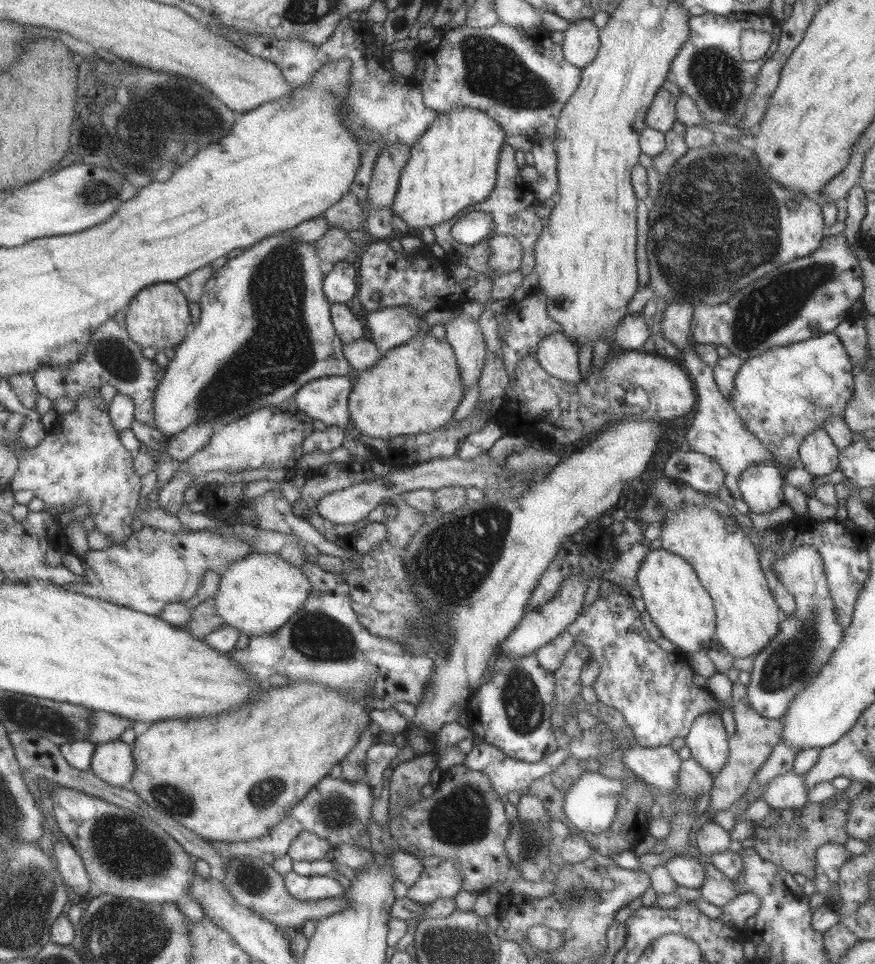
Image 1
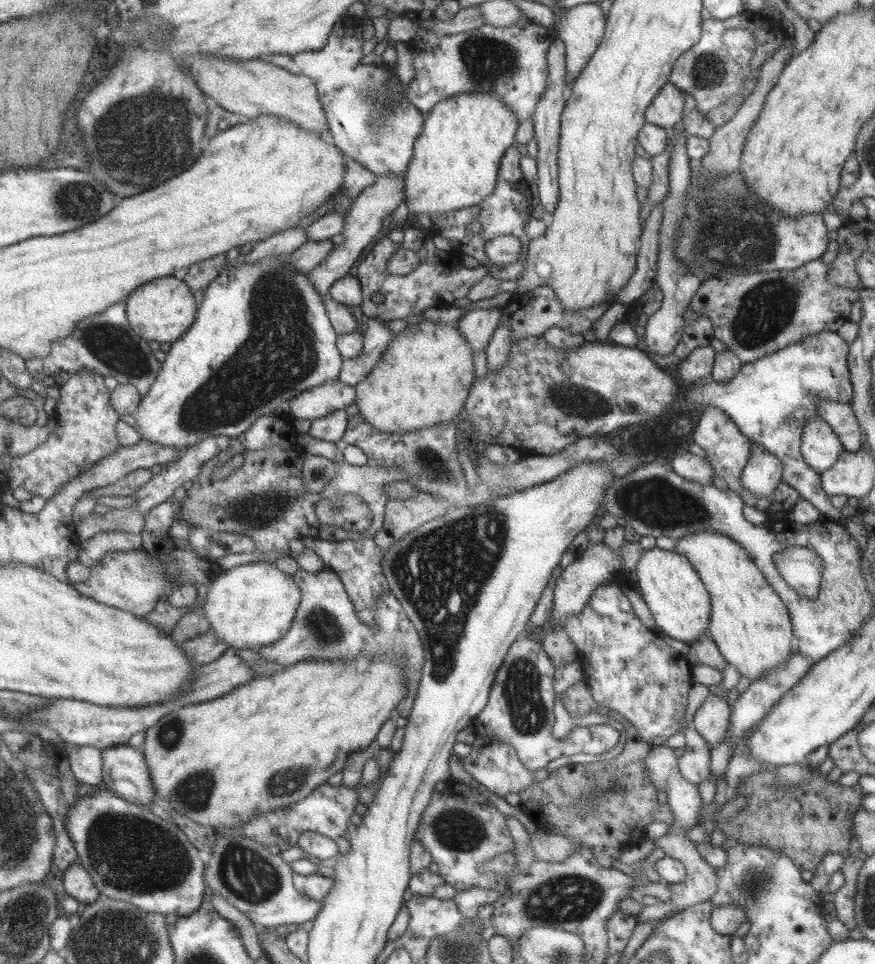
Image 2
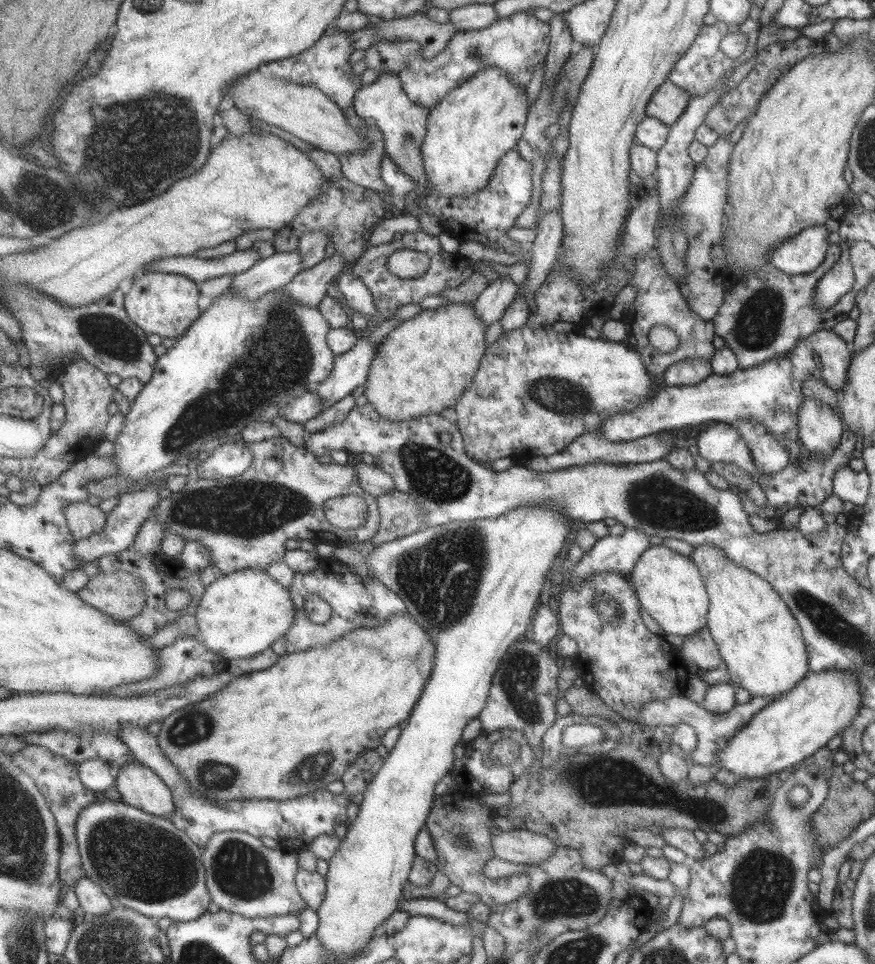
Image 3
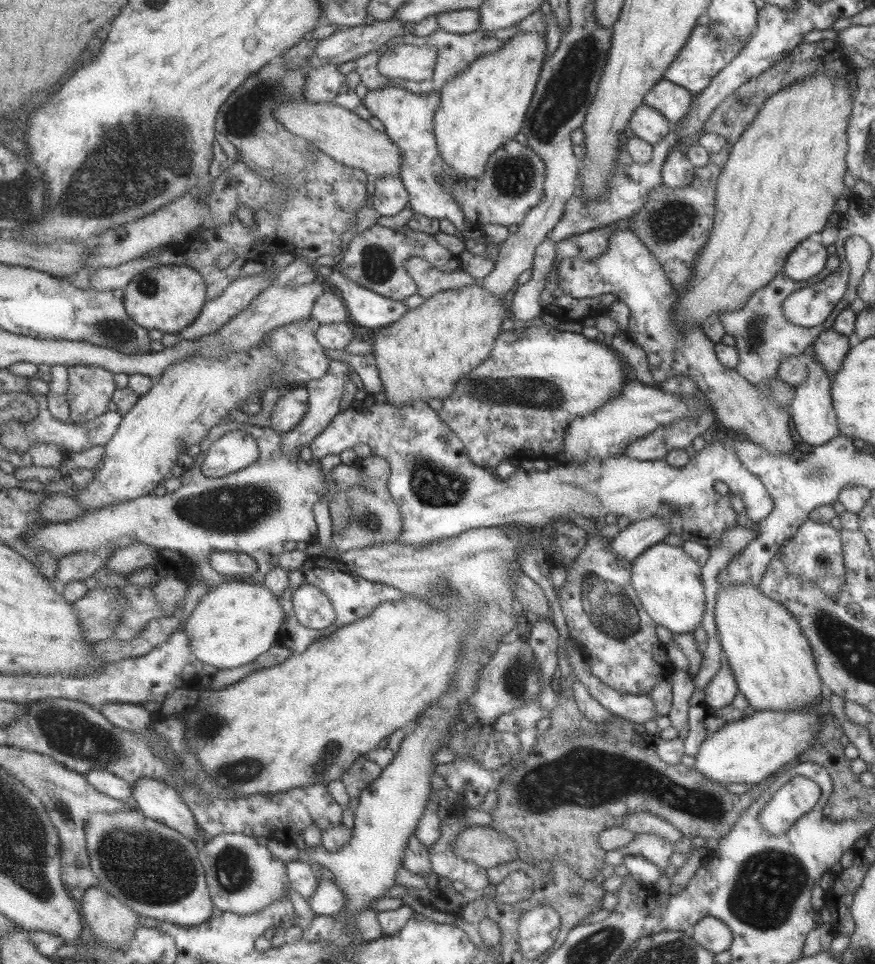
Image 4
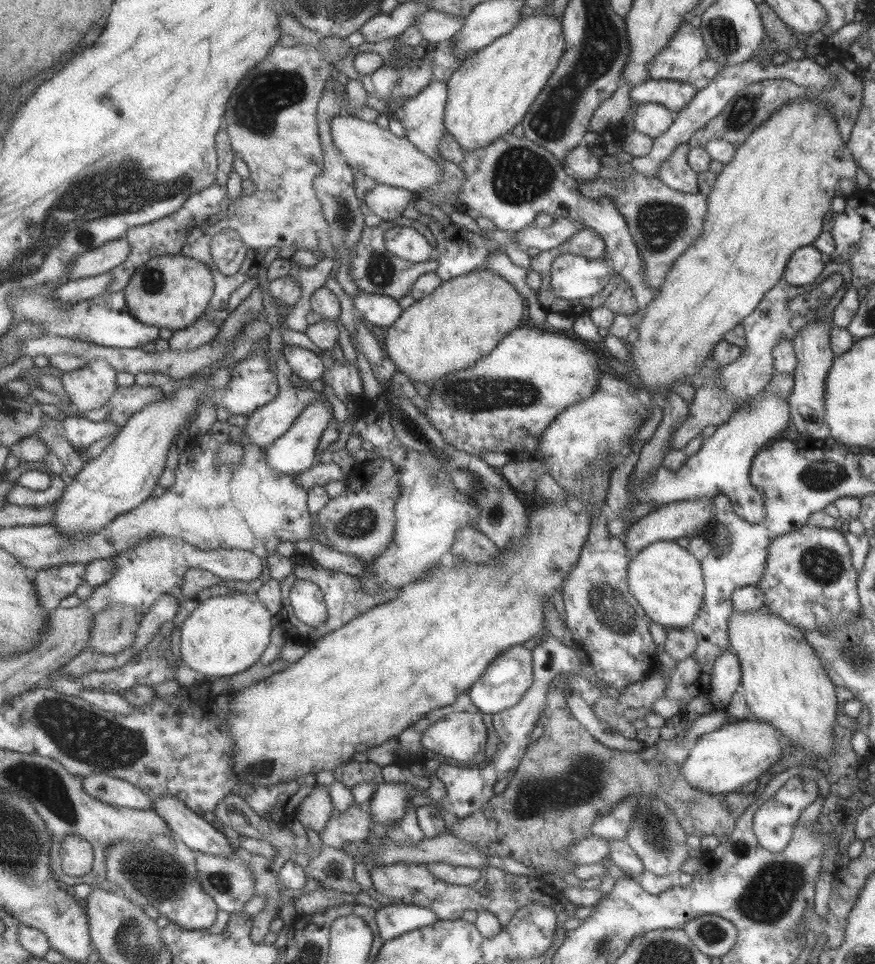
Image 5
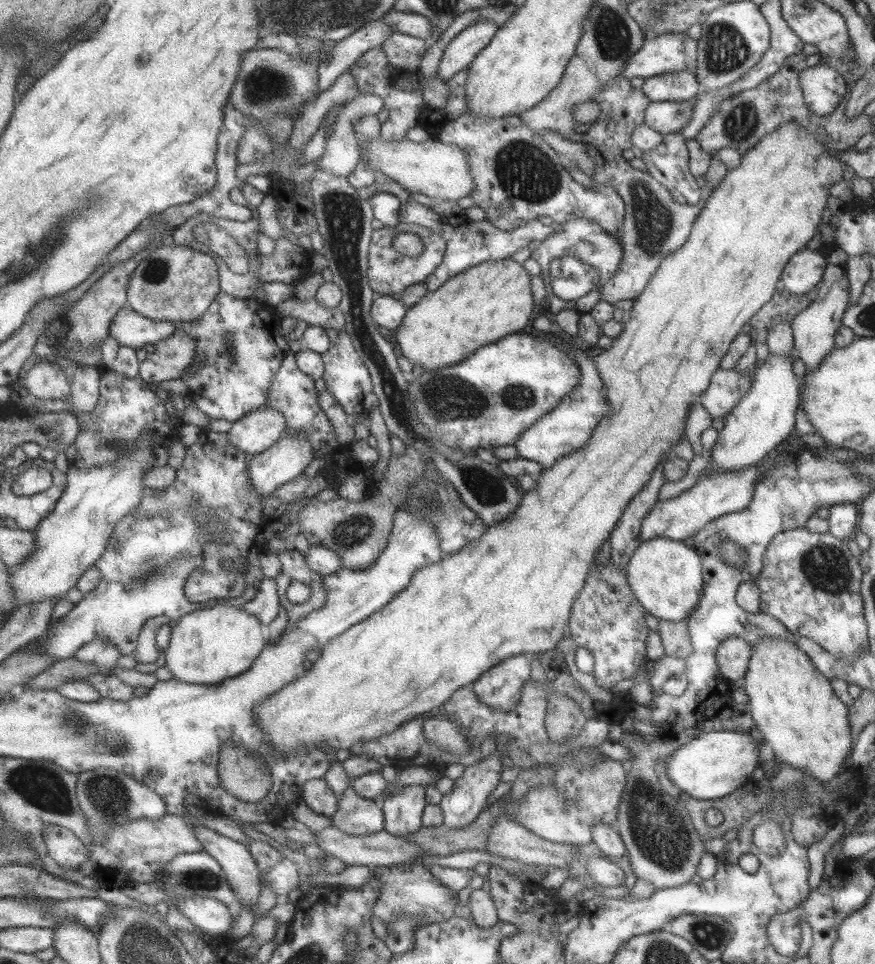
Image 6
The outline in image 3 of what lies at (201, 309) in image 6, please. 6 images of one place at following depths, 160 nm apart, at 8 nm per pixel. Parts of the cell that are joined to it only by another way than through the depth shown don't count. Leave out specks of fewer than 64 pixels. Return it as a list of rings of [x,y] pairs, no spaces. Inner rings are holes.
[[[151,271],[138,276],[126,296],[126,309],[131,320],[145,330],[148,334],[158,334],[161,338],[179,338],[183,336],[190,326],[202,316],[201,308],[197,304],[201,296],[200,284],[185,275],[177,275]]]

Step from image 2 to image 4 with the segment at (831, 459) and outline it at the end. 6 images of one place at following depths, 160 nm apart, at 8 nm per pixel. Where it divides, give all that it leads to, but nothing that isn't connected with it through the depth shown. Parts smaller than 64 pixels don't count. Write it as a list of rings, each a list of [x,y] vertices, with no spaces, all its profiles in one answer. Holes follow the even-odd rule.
[[[811,348],[803,351],[801,360],[804,360],[808,370],[807,380],[803,384],[795,385],[794,392],[791,393],[790,417],[793,420],[795,430],[805,444],[809,446],[821,446],[840,434],[836,414],[832,407],[830,378],[820,365],[820,362],[813,357]]]

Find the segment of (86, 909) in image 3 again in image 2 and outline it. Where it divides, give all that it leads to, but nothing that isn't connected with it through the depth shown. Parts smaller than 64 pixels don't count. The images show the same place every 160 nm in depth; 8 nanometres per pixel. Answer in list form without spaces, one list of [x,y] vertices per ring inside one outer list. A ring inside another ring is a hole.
[[[75,861],[66,870],[63,885],[65,892],[79,901],[81,906],[94,903],[102,895],[91,873],[80,861]]]

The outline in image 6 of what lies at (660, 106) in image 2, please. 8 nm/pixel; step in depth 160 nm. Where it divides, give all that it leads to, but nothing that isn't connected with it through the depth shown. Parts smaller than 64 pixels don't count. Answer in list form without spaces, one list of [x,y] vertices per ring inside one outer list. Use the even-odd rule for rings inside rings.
[[[665,72],[644,79],[641,92],[650,102],[683,102],[702,89],[693,72]]]

